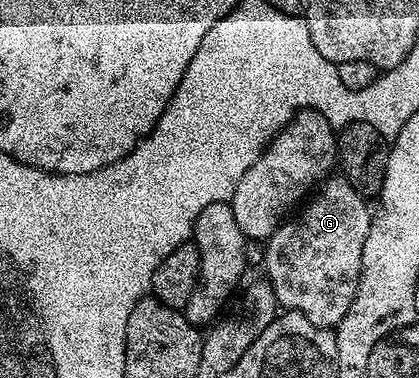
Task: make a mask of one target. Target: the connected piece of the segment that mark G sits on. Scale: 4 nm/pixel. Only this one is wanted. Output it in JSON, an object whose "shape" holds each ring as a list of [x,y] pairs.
{"shape":[[[328,178],[318,188],[319,196],[306,204],[307,208],[304,206],[298,214],[288,218],[272,233],[271,238],[265,243],[263,262],[265,272],[267,271],[265,279],[273,289],[276,304],[280,308],[309,317],[313,325],[328,329],[338,327],[345,313],[349,313],[349,305],[353,305],[353,297],[357,293],[361,277],[361,253],[365,249],[365,237],[369,237],[373,214],[372,208],[367,208],[368,200],[357,189],[351,187],[347,179],[335,178]]]}

